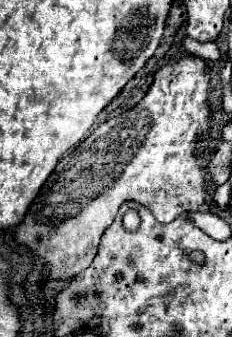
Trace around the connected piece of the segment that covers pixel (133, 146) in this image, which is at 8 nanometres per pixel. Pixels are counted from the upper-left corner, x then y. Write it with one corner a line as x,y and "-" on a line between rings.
184,55
178,63
164,65
154,75
154,81
140,101
130,111
104,121
94,129
76,149
66,153
54,173
44,183
42,191
34,199
24,221
16,227
16,237
32,253
44,259
46,279
70,279
84,271
98,253
102,233
112,225
120,205
124,201
138,201
146,205
160,223
170,223
184,211
216,213
216,207
208,203
208,183
198,157
192,149
206,143
206,135
212,129
210,97
210,67
206,59
198,55

